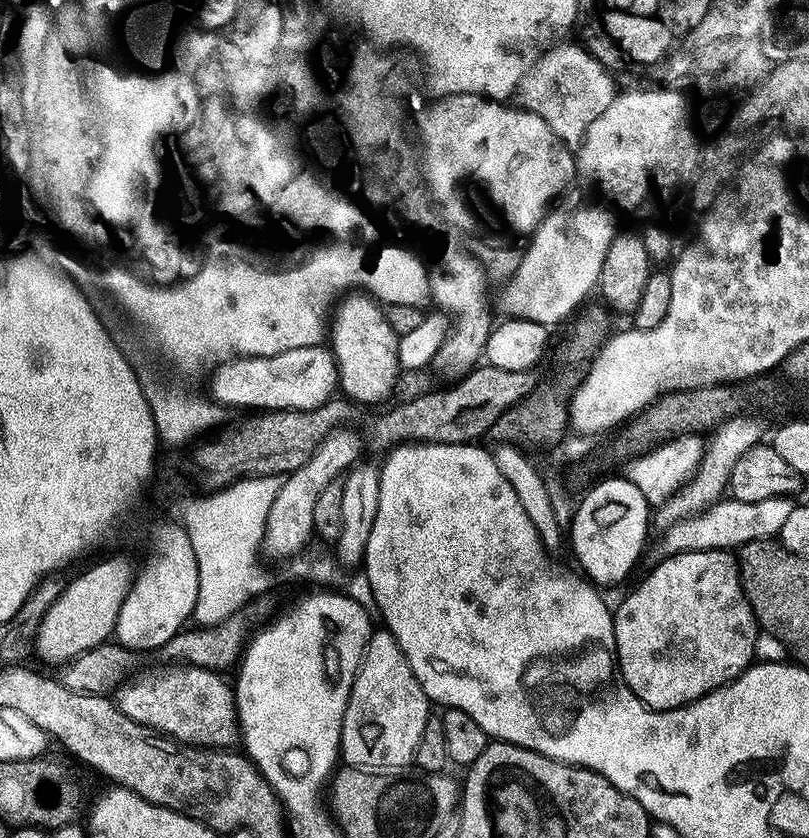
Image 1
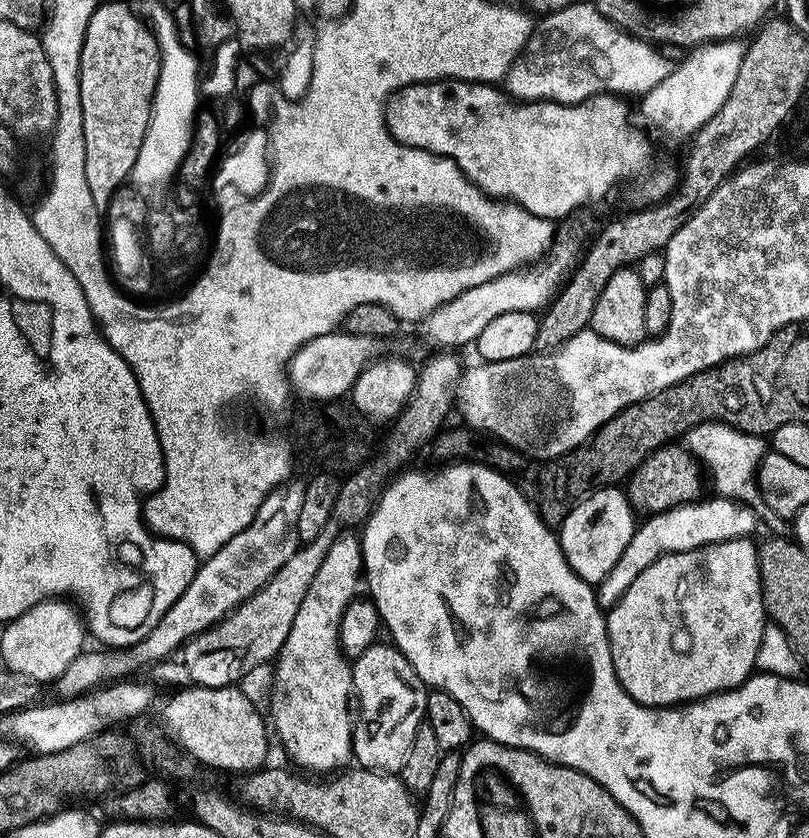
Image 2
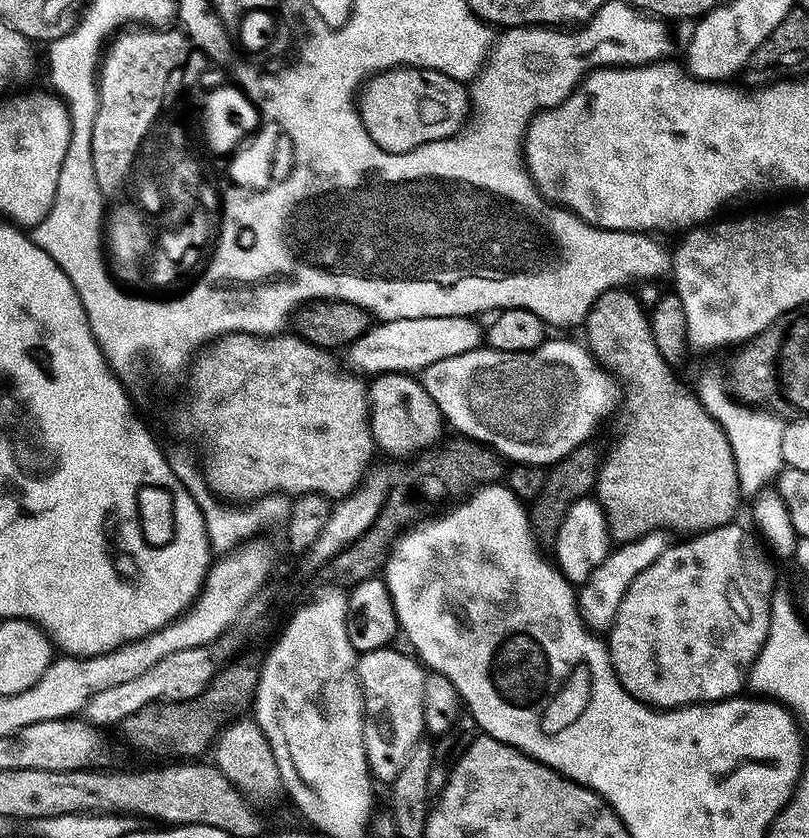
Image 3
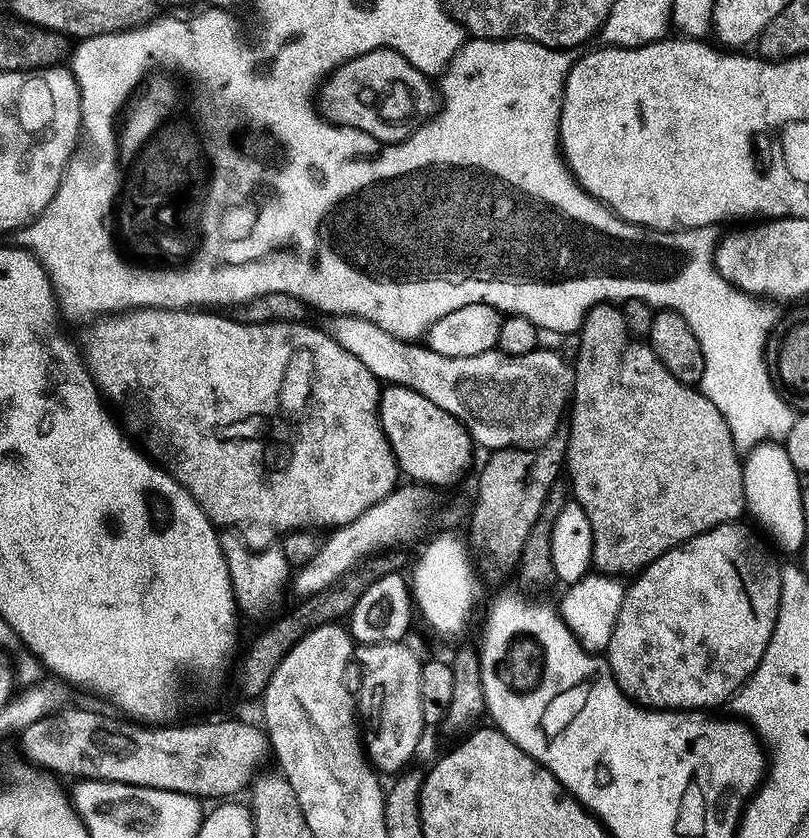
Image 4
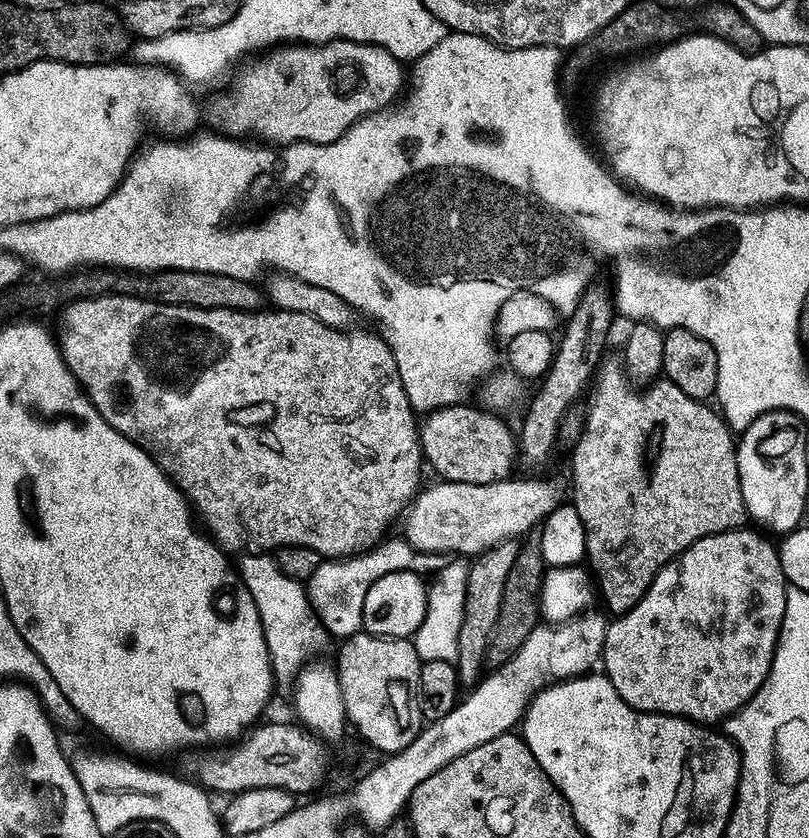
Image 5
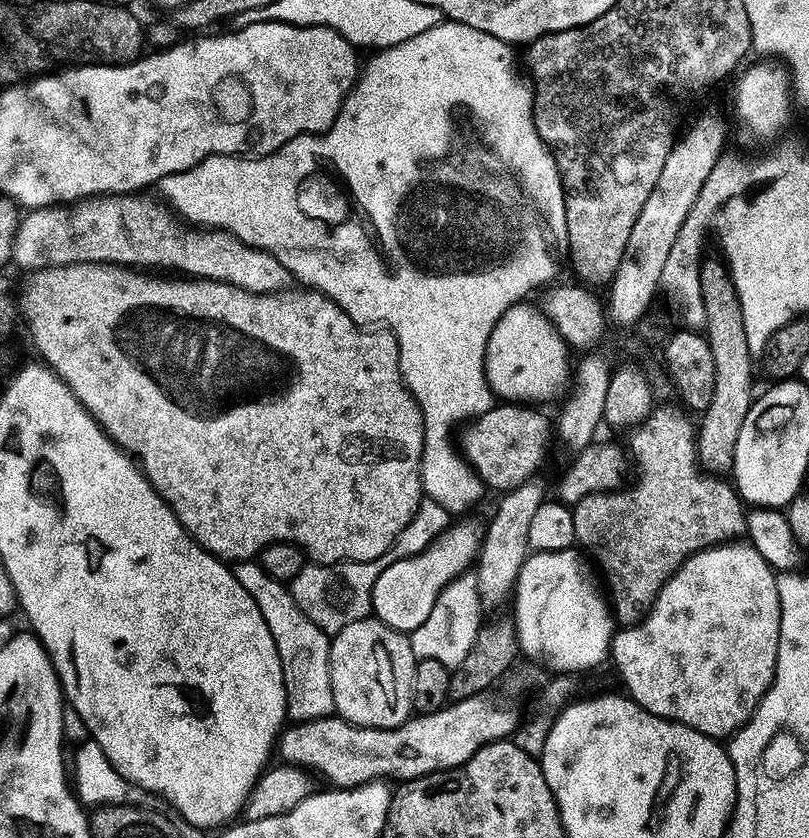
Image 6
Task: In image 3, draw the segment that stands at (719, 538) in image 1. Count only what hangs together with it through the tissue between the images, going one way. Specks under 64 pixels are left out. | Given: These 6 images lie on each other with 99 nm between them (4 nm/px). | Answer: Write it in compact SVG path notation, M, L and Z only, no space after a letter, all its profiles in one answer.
M663 531L651 532L631 540L630 543L615 547L587 577L579 589L577 604L580 605L580 616L591 630L604 632L611 627L622 598L625 597L626 590L629 589L634 578L646 567L652 565L668 547L665 536L667 535Z

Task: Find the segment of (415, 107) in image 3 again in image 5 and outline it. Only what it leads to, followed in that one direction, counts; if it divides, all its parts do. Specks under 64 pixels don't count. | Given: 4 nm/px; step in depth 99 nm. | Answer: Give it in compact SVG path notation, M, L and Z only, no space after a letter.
M328 40L324 44L285 42L269 47L257 56L260 57L250 61L233 78L228 93L216 104L221 118L224 119L223 131L232 138L255 138L272 146L287 146L301 142L333 144L363 116L389 107L397 99L396 92L406 84L405 69L403 72L396 61L399 59L380 44L363 44L353 40Z

